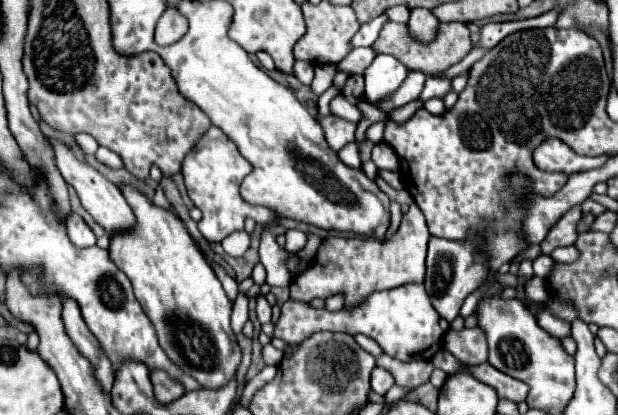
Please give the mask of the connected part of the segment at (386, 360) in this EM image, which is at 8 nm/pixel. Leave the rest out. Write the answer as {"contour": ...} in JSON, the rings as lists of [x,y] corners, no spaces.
{"contour":[[[381,354],[376,358],[376,366],[385,368],[393,375],[395,383],[409,388],[409,391],[415,389],[421,384],[426,383],[434,369],[429,360],[418,360],[411,362],[401,362],[395,358]]]}

